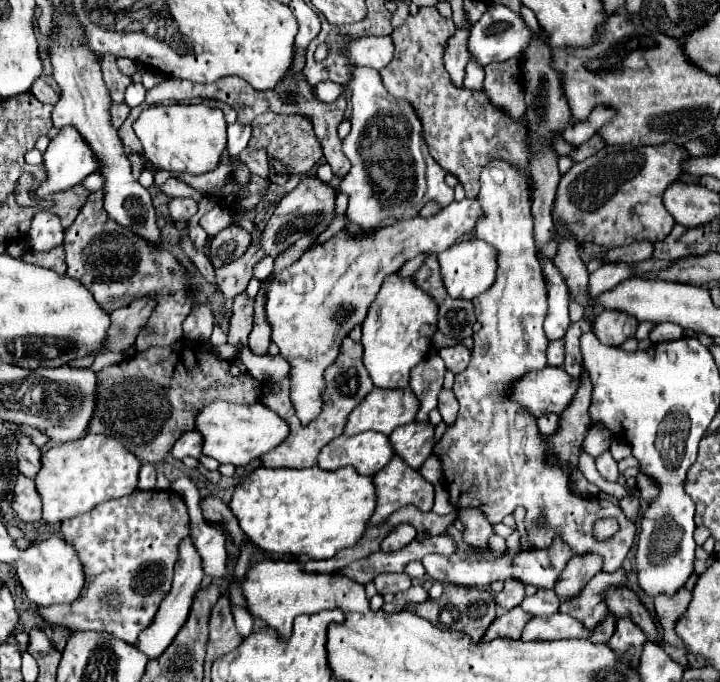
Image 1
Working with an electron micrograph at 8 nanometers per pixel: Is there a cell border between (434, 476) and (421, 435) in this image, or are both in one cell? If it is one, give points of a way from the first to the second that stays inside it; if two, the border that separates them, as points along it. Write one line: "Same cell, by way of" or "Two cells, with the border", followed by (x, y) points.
Two cells, with the border (419, 470), (421, 469), (421, 466), (425, 463), (425, 460), (429, 458), (430, 455), (433, 455)

